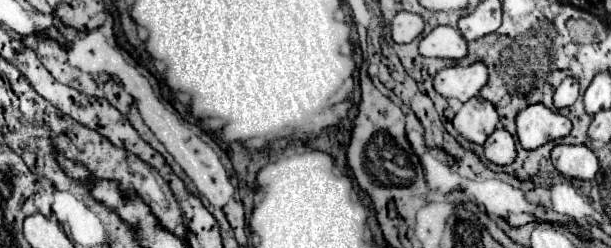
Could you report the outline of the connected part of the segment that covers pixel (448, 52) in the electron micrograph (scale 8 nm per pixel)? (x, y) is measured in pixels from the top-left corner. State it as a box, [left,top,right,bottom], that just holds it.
[420,26,466,60]

